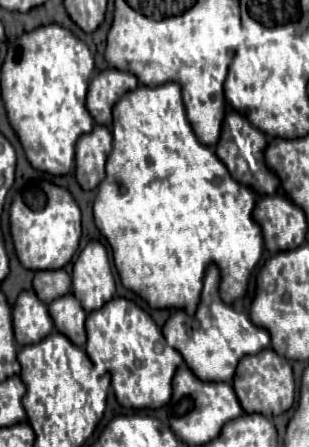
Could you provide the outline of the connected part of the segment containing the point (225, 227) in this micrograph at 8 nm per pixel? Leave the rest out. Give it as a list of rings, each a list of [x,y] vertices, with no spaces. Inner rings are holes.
[[[177,83],[161,87],[139,85],[137,91],[123,95],[113,107],[111,133],[113,151],[107,157],[107,177],[99,185],[93,213],[97,229],[111,247],[123,287],[139,293],[153,309],[181,307],[187,315],[195,315],[205,271],[215,263],[221,271],[221,299],[227,305],[243,303],[249,293],[249,277],[263,253],[261,227],[253,219],[257,197],[251,187],[241,185],[229,175],[211,147],[197,139],[185,115],[181,87]],[[119,185],[127,189],[125,195],[119,195]]]

